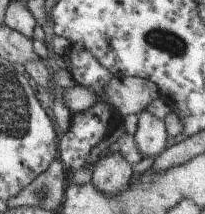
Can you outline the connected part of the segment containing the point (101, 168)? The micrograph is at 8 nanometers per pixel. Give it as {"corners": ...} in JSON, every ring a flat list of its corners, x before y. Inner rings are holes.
{"corners":[[119,151,109,152,95,163,91,181,100,193,116,197,130,185,132,166]]}

